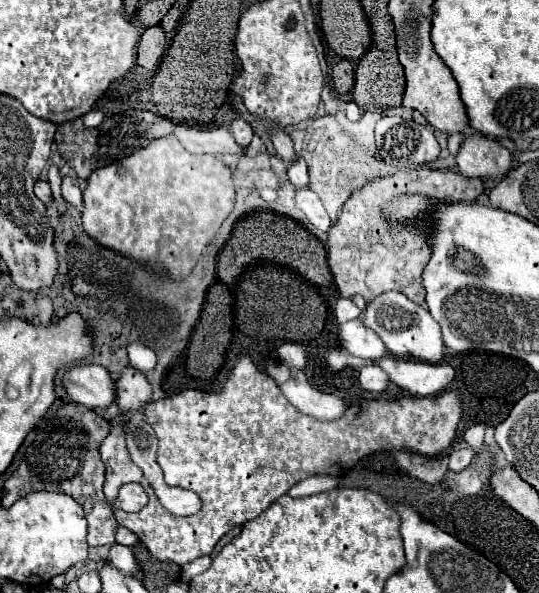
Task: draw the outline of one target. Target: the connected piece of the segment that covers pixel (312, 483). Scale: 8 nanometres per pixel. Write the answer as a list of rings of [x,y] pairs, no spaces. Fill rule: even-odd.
[[[315,476],[315,478],[307,478],[299,484],[295,484],[287,496],[293,496],[293,498],[301,498],[301,496],[311,496],[311,494],[317,494],[317,492],[325,492],[325,490],[331,490],[337,486],[337,480],[335,478],[329,478],[329,476]]]

